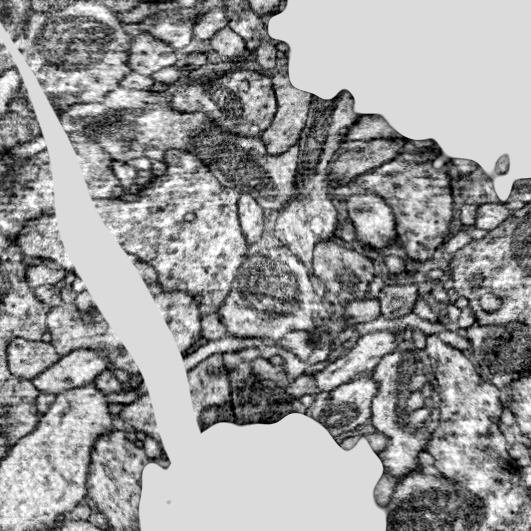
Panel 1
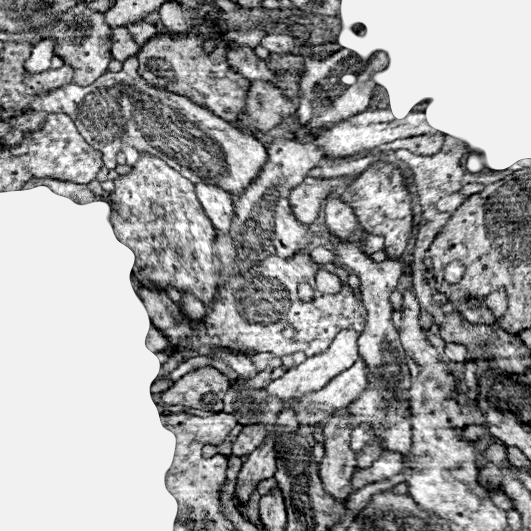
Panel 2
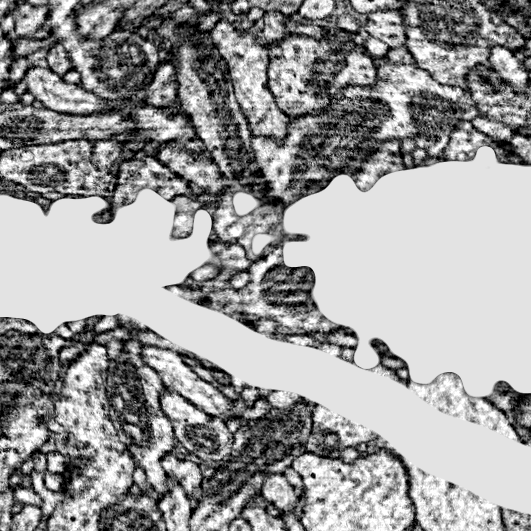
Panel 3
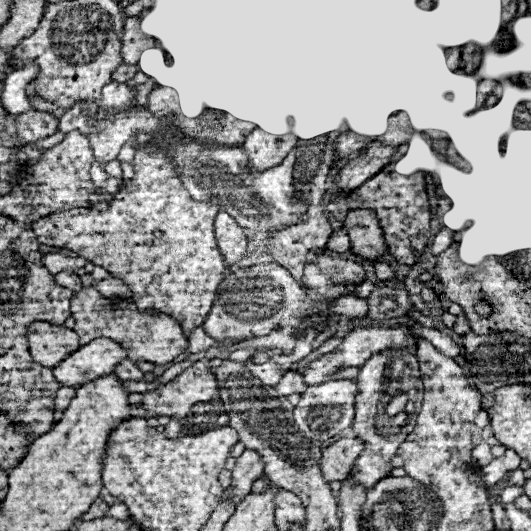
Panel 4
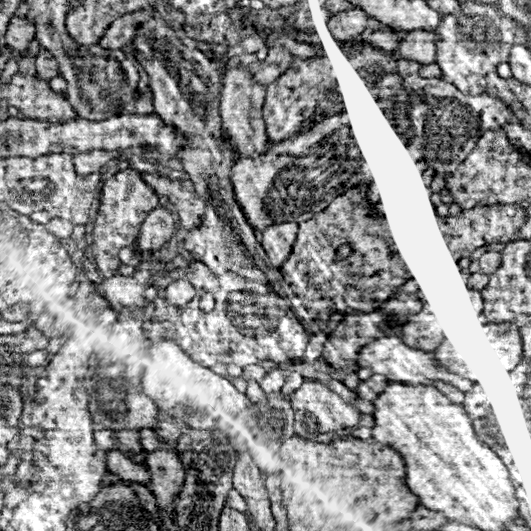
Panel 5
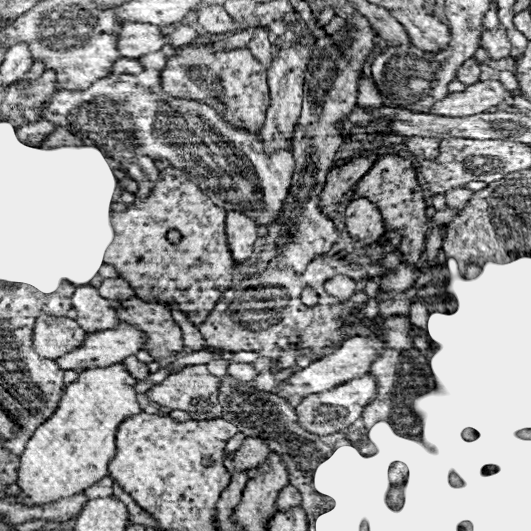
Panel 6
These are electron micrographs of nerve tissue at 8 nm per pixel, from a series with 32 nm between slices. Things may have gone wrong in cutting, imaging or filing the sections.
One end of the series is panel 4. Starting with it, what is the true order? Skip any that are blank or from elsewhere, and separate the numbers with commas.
4, 1, 3, 6, 5, 2

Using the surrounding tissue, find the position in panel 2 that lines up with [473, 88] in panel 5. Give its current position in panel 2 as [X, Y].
[82, 81]

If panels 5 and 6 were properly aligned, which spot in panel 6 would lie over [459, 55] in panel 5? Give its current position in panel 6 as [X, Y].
[87, 50]

